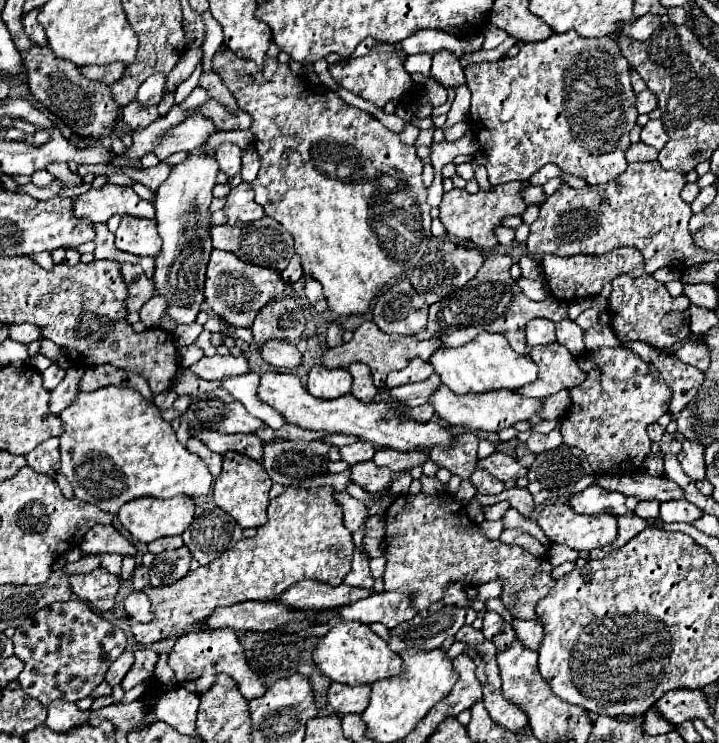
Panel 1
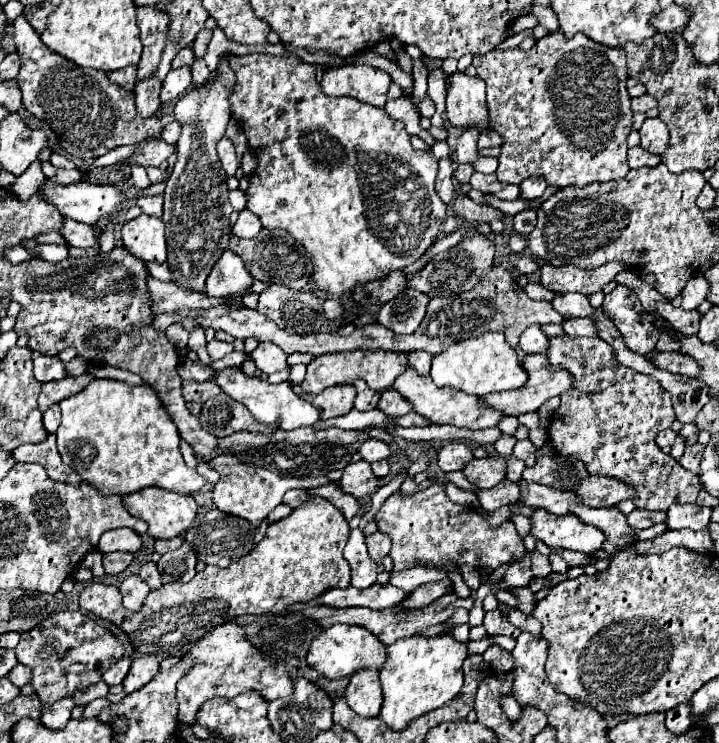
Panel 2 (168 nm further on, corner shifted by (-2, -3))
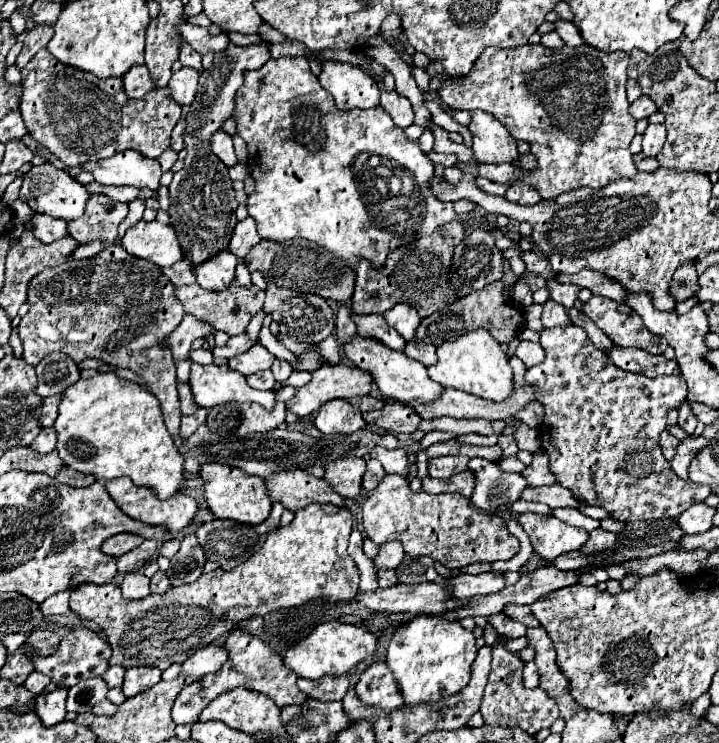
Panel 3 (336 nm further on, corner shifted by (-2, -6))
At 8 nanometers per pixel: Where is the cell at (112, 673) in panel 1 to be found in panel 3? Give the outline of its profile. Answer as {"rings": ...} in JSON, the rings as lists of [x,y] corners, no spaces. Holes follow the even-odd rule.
{"rings":[[[110,666],[110,670],[108,672],[104,672],[104,680],[106,680],[106,684],[108,684],[108,688],[114,688],[114,686],[122,686],[122,678],[124,678],[124,672],[126,672],[126,668],[122,668],[122,666]]]}

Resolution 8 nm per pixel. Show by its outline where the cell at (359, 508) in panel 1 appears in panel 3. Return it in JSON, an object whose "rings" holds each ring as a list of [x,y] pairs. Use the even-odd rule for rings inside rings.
{"rings":[[[304,470],[276,472],[266,480],[266,486],[268,494],[274,500],[282,502],[292,512],[308,506],[310,502],[344,506],[344,500],[340,498],[340,494],[332,490],[332,486],[328,486],[322,478],[314,478]]]}

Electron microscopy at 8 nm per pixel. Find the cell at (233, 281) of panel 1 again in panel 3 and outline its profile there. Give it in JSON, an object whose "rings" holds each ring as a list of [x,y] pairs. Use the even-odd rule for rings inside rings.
{"rings":[[[224,250],[220,254],[216,254],[216,258],[210,258],[208,262],[196,266],[194,274],[196,274],[198,284],[204,290],[220,292],[220,290],[226,290],[232,284],[236,264],[238,264],[238,258],[232,252]]]}

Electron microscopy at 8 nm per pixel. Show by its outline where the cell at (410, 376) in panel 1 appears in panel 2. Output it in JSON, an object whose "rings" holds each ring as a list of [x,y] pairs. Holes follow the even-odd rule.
{"rings":[[[412,351],[412,353],[408,353],[408,363],[420,375],[428,375],[430,373],[430,365],[432,365],[432,355],[426,353],[426,351]]]}

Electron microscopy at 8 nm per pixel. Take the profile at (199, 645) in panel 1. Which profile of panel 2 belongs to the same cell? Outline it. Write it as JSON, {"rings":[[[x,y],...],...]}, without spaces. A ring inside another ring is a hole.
{"rings":[[[230,621],[206,633],[196,643],[196,647],[190,653],[186,653],[186,657],[194,659],[194,667],[180,679],[176,687],[178,719],[182,725],[194,725],[196,711],[214,697],[232,697],[242,691],[254,689],[266,701],[274,701],[294,693],[294,681],[288,675],[288,671],[280,665],[268,663],[262,657],[262,653],[246,639],[244,629],[238,623]]]}

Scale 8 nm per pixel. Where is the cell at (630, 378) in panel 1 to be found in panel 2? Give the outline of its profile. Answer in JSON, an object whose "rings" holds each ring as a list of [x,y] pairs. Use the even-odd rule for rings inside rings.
{"rings":[[[550,337],[546,357],[552,369],[560,365],[572,375],[572,387],[560,395],[562,403],[550,417],[548,435],[556,453],[580,459],[586,465],[588,475],[606,475],[632,485],[636,491],[632,499],[636,509],[668,511],[674,503],[696,503],[696,497],[702,491],[698,475],[680,467],[674,457],[662,453],[662,449],[656,445],[656,435],[668,429],[676,419],[670,395],[656,379],[628,367],[620,367],[616,359],[612,359],[612,349],[600,337]]]}

